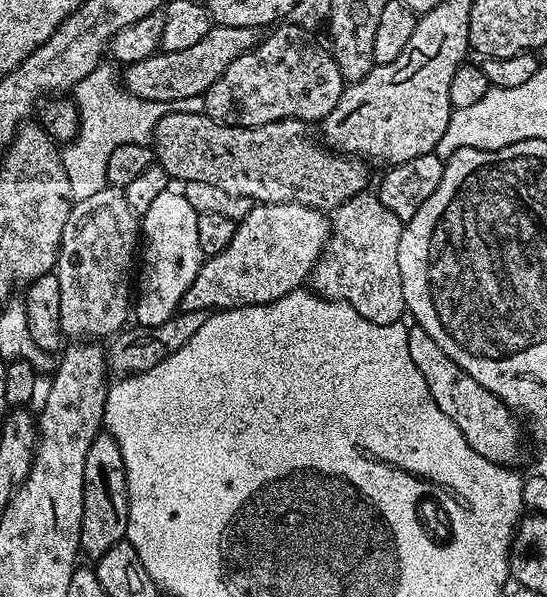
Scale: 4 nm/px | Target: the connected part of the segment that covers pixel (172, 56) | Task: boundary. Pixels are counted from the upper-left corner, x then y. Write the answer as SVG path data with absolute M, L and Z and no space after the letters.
M212 26L211 31L205 33L205 37L201 37L201 41L197 41L197 45L192 45L189 49L160 50L145 61L126 64L121 75L122 86L132 95L168 105L174 104L177 99L203 96L209 85L213 85L213 81L217 81L217 77L221 77L221 73L225 73L225 69L229 69L229 65L233 65L237 57L253 50L260 38L260 32L254 27Z

